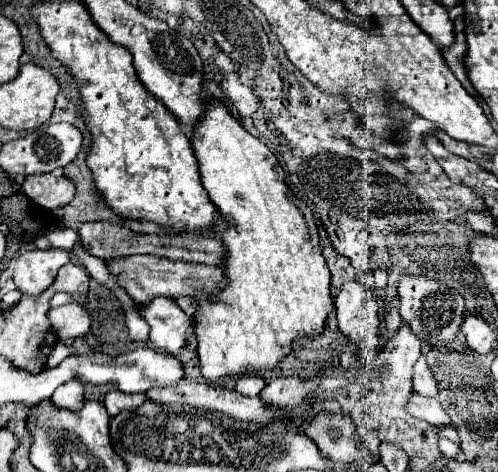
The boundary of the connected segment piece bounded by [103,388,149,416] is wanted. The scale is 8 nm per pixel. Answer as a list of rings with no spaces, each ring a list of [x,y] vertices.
[[[113,388],[113,390],[109,390],[105,394],[105,402],[103,404],[105,404],[109,416],[117,416],[119,412],[123,412],[127,408],[137,408],[147,400],[149,398],[145,394],[123,394],[117,388]]]

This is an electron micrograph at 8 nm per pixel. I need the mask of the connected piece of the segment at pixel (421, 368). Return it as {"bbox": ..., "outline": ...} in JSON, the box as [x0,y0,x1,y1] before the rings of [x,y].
{"bbox":[413,356,439,397],"outline":[[[421,356],[415,364],[415,376],[413,376],[413,392],[415,394],[423,394],[425,397],[436,397],[439,393],[439,384],[437,380],[433,380],[433,372],[431,372],[431,386],[429,386],[429,364],[427,360]]]}

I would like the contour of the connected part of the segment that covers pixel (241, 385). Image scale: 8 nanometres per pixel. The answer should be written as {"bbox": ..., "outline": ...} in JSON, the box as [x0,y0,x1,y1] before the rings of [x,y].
{"bbox":[235,374,265,396],"outline":[[[251,374],[251,376],[239,378],[237,384],[235,384],[235,390],[237,390],[239,394],[245,394],[245,396],[259,396],[263,386],[265,386],[265,382],[263,382],[261,378],[257,378],[255,374]]]}

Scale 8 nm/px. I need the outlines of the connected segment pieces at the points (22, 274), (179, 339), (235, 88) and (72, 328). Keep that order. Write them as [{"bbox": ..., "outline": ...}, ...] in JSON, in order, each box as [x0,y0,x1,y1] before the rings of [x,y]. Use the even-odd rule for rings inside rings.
[{"bbox":[13,248,71,296],"outline":[[[59,248],[23,252],[17,258],[13,272],[17,290],[21,290],[27,296],[41,294],[53,284],[59,268],[67,262],[71,262],[71,254]]]},{"bbox":[139,298,193,354],"outline":[[[155,298],[151,304],[139,308],[141,316],[151,326],[149,340],[159,344],[157,348],[179,354],[187,344],[187,328],[193,324],[193,316],[187,316],[171,298]]]},{"bbox":[221,72,259,118],"outline":[[[225,72],[223,74],[221,90],[243,118],[249,118],[257,110],[259,100],[253,96],[253,90],[249,86],[241,84],[237,72]]]},{"bbox":[49,304,91,340],"outline":[[[65,304],[59,308],[51,308],[49,320],[59,336],[59,340],[85,336],[91,326],[91,316],[79,304]]]}]

